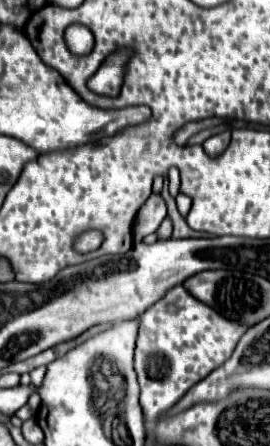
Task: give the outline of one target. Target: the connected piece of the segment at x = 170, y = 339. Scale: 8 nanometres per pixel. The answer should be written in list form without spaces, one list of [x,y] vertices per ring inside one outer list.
[[[183,286],[171,288],[159,302],[139,316],[139,338],[135,348],[135,372],[141,386],[141,408],[145,426],[151,430],[159,416],[169,410],[191,386],[219,368],[247,332],[243,324],[219,316],[207,304],[195,300]]]

